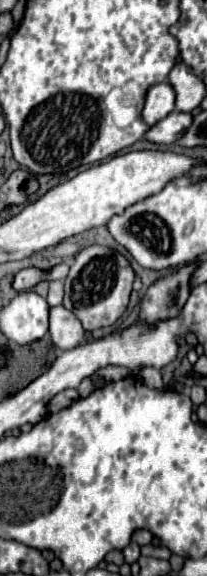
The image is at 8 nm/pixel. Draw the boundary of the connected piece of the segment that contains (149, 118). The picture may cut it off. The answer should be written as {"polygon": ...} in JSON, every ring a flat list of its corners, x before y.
{"polygon":[[157,83,147,93,143,121,147,125,155,125,169,113,173,113,173,109,175,109,175,91,171,91,169,83]]}

